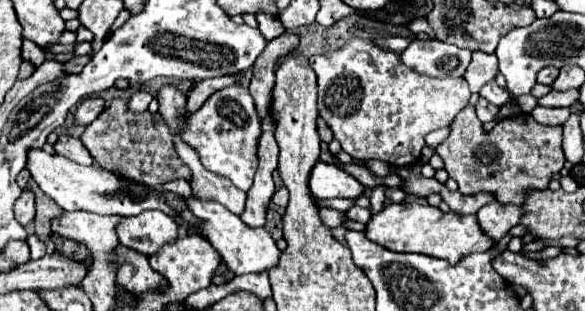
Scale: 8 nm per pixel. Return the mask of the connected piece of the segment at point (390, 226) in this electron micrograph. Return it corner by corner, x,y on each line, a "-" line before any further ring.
401,202
401,204
389,204
379,214
375,214
367,222
365,236
377,244
383,244
387,250
393,252
419,252
435,258
443,258
449,264
457,264
461,258
485,252
493,246
493,240
481,230
477,216
459,216
455,212
441,212
435,206
429,204
417,204
417,202

